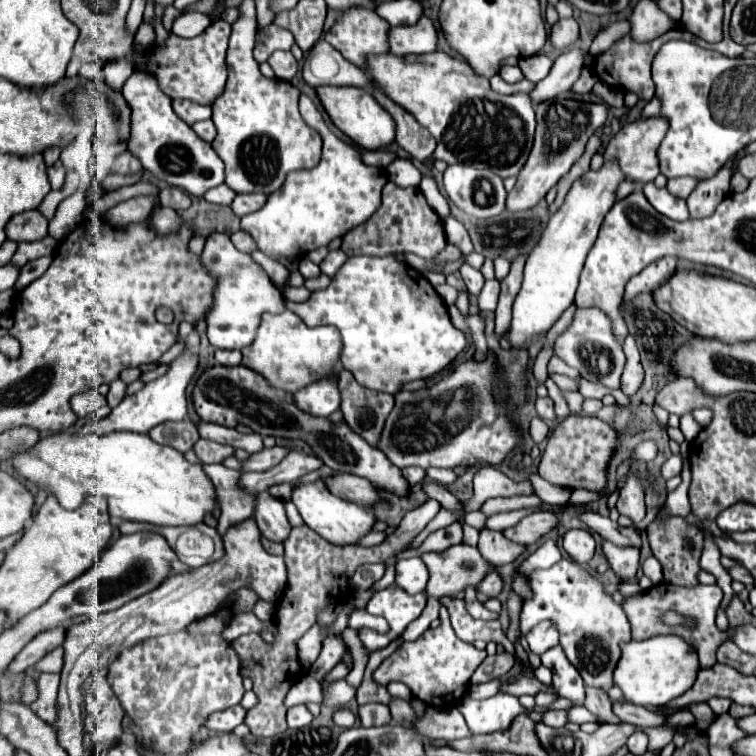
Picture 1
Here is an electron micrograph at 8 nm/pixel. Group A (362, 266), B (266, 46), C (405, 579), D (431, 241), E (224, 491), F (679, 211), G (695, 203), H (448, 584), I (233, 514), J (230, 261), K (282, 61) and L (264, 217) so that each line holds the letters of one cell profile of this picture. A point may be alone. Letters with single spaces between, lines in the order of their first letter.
A
B
C
D
E I
F
G
H
J
K
L

